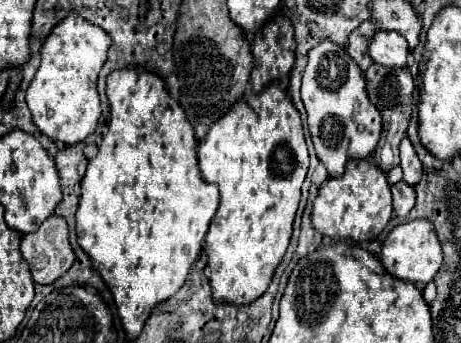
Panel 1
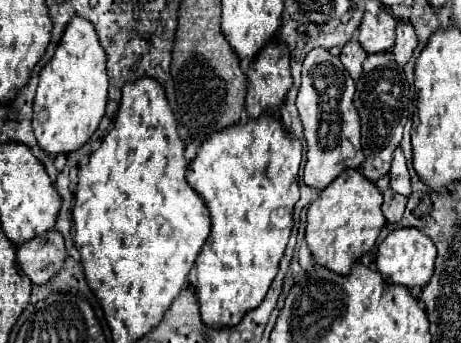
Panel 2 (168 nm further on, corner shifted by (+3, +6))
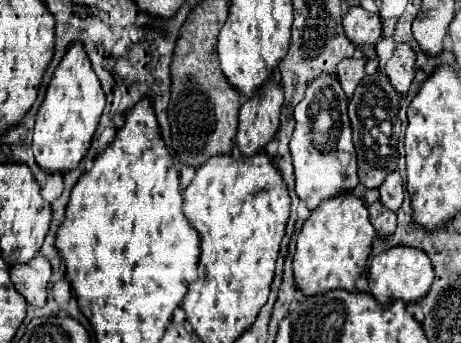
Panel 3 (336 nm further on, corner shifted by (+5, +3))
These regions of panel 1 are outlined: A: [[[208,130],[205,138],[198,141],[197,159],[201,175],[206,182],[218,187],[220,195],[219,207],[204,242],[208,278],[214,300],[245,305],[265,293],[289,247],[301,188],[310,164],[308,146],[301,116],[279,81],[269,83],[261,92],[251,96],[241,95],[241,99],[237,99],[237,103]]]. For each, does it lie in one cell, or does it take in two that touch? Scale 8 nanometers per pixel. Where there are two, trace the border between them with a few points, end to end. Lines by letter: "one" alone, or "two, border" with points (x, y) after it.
A: one

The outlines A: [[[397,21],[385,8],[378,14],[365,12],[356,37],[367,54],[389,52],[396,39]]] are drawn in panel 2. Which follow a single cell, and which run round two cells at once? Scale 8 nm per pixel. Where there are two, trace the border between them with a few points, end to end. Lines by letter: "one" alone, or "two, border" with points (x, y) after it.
A: one

